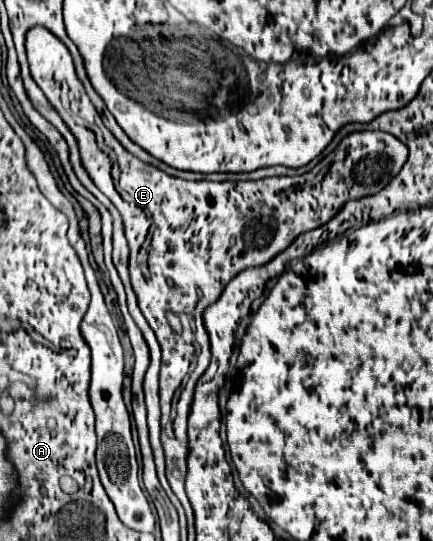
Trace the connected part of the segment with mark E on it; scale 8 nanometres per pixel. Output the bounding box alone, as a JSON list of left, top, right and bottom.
[26,27,408,519]

